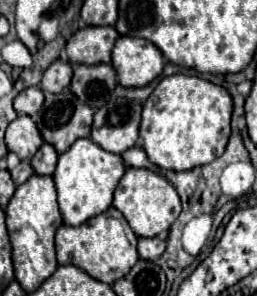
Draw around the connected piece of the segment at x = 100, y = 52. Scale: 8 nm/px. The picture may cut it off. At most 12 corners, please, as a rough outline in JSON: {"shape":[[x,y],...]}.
{"shape":[[84,27],[66,43],[72,63],[108,63],[116,27]]}

